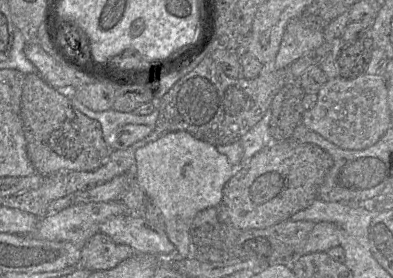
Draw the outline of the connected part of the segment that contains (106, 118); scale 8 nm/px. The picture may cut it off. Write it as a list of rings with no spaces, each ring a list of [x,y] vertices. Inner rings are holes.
[[[73,97],[71,101],[74,107],[82,114],[100,123],[103,138],[111,150],[114,150],[114,133],[120,126],[126,124],[154,126],[159,116],[157,109],[149,115],[137,115],[133,112],[120,112],[113,109],[107,111],[93,111],[83,105],[75,97]]]

